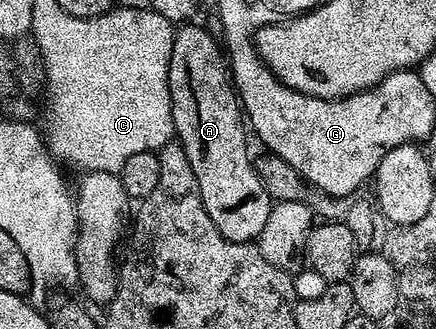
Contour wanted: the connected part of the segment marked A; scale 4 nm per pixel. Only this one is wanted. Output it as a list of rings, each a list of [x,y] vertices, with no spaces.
[[[180,27],[175,34],[167,79],[175,136],[189,158],[189,166],[193,166],[193,174],[197,178],[205,210],[209,210],[209,218],[213,218],[217,230],[221,230],[221,234],[227,240],[251,242],[262,234],[273,201],[261,178],[255,173],[252,153],[247,153],[249,132],[245,127],[245,116],[241,111],[237,93],[229,79],[229,68],[221,51],[220,41],[216,37],[215,41],[203,28],[182,28]]]

